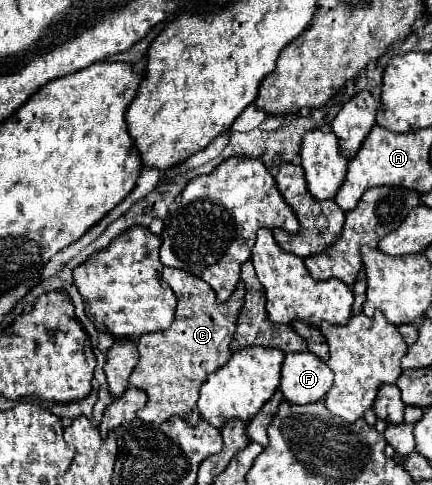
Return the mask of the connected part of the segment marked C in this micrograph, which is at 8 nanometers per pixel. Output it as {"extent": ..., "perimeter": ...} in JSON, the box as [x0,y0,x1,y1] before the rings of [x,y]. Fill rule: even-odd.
{"extent":[129,267,245,427],"perimeter":[[[165,267],[161,276],[177,297],[175,319],[169,329],[161,333],[145,333],[137,339],[139,363],[133,369],[129,383],[143,389],[149,397],[147,405],[137,413],[139,419],[157,425],[177,415],[195,427],[201,419],[197,399],[203,381],[231,359],[229,343],[233,341],[235,321],[243,307],[245,285],[239,281],[237,289],[225,303],[215,303],[213,289],[199,277],[173,267]]]}

